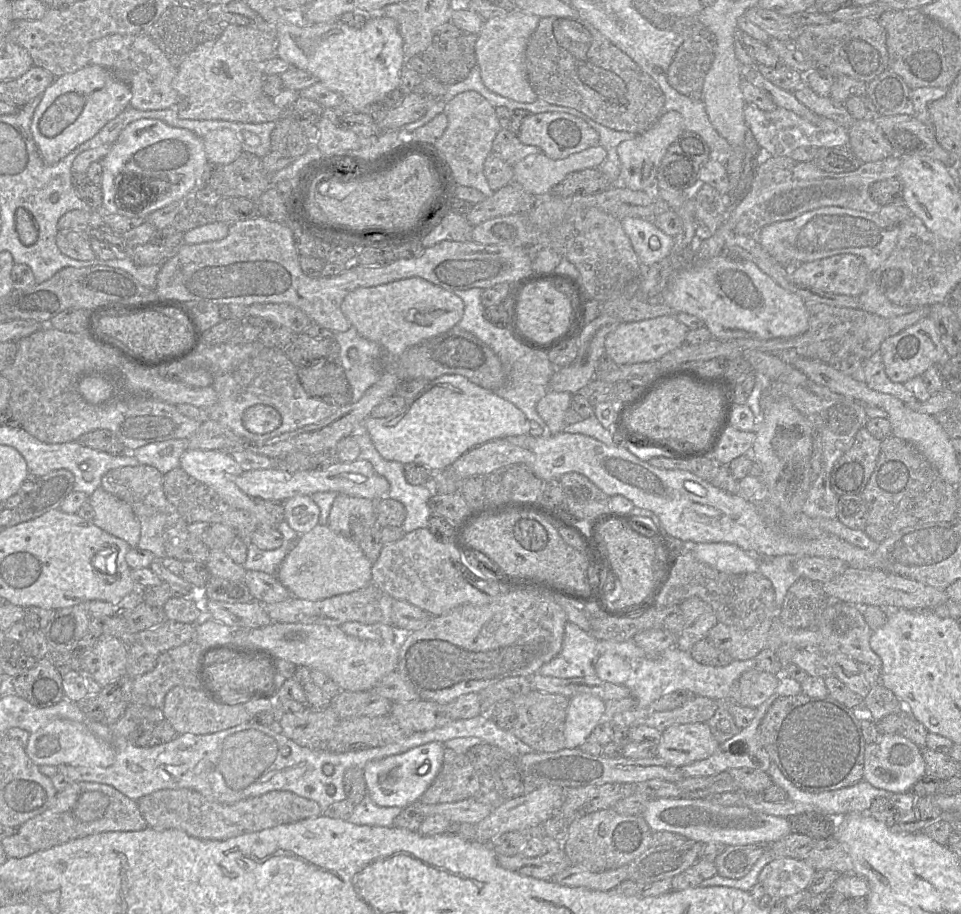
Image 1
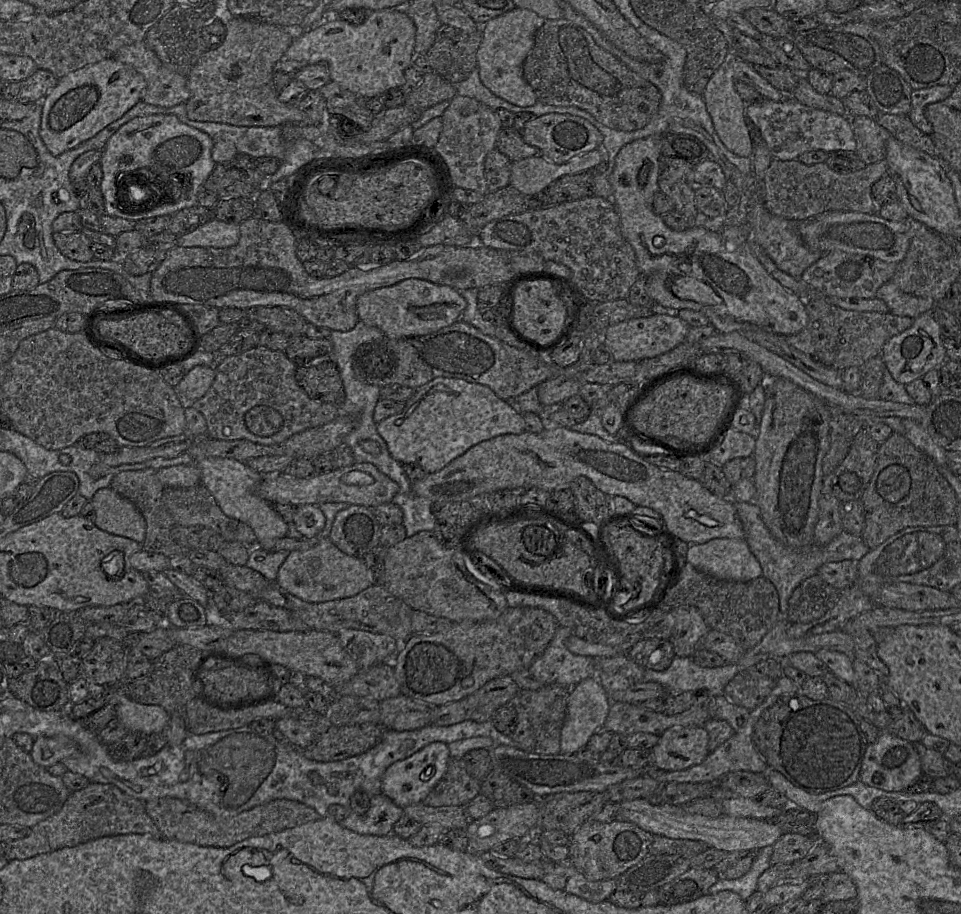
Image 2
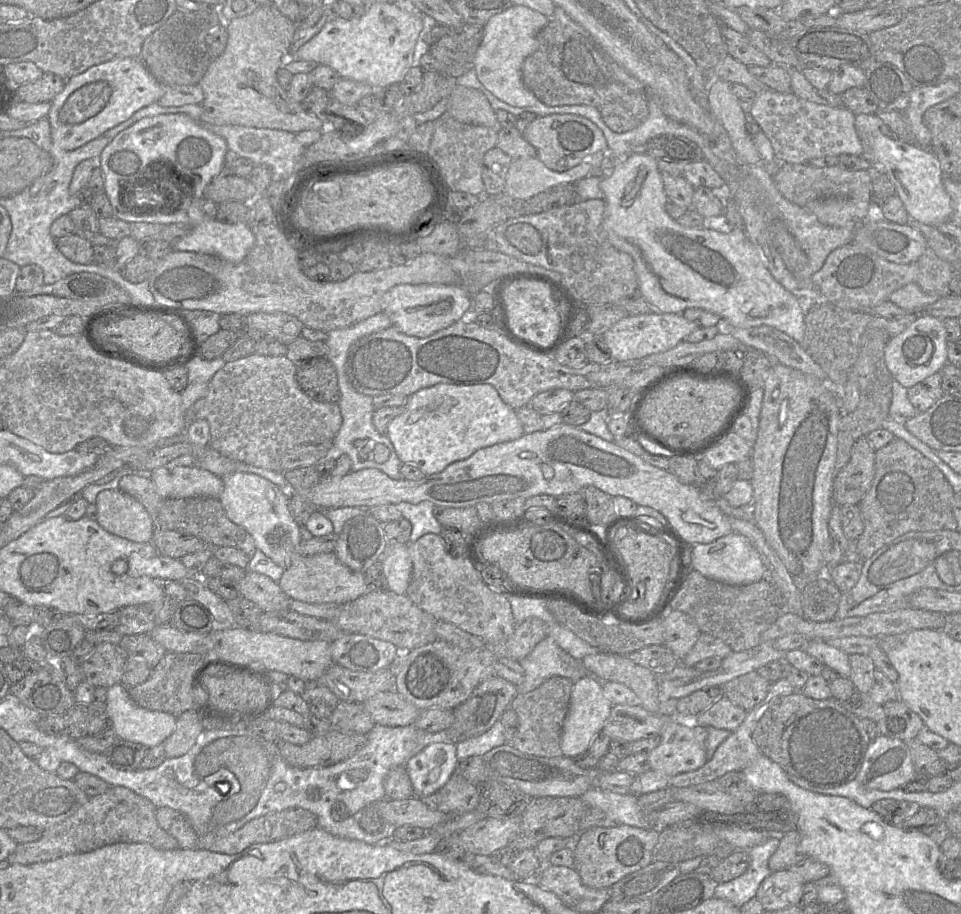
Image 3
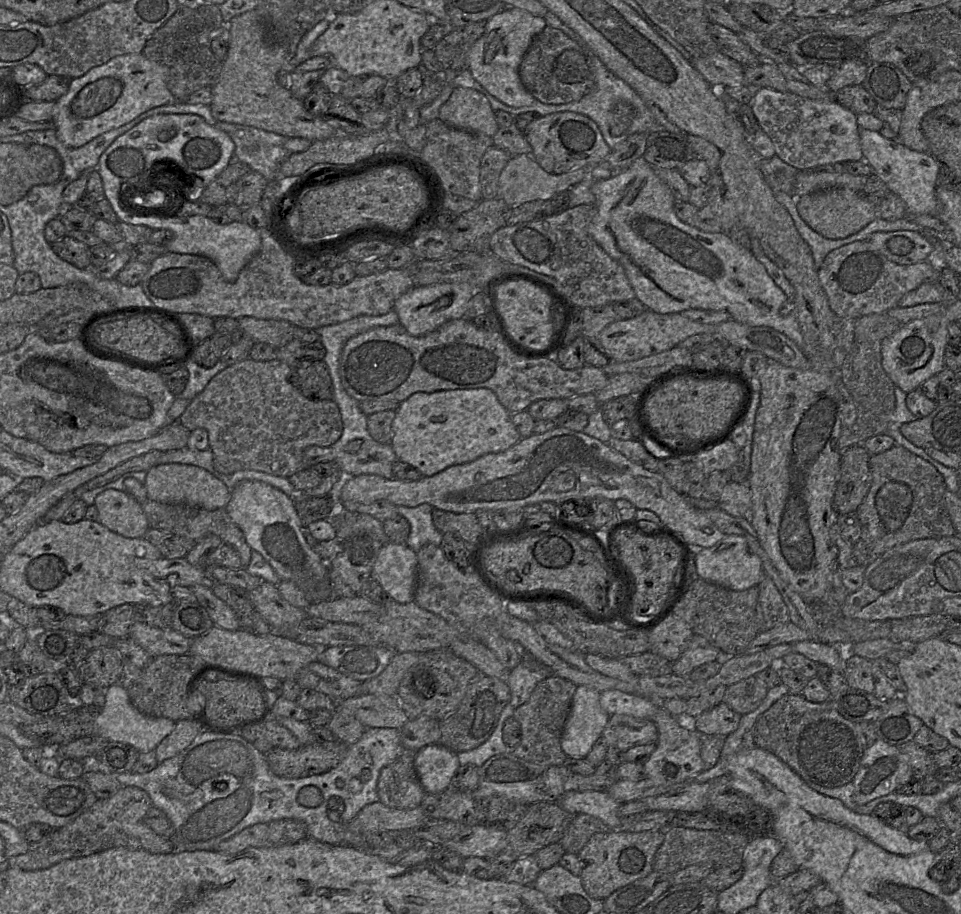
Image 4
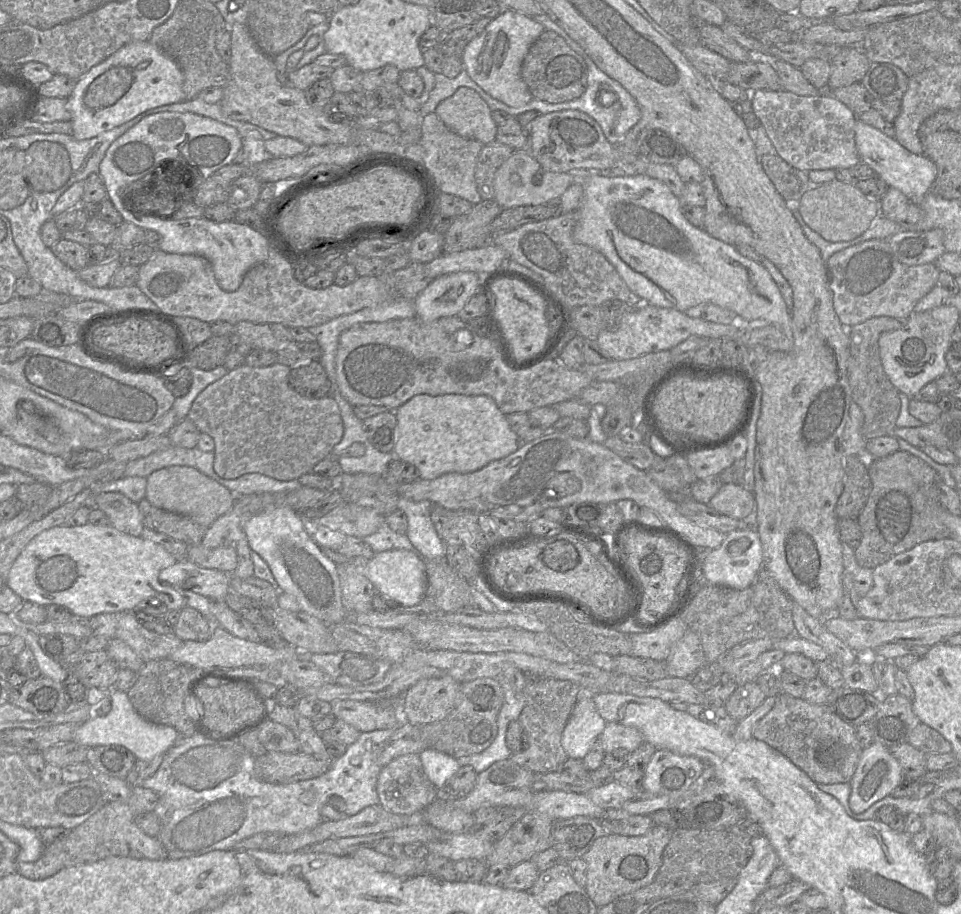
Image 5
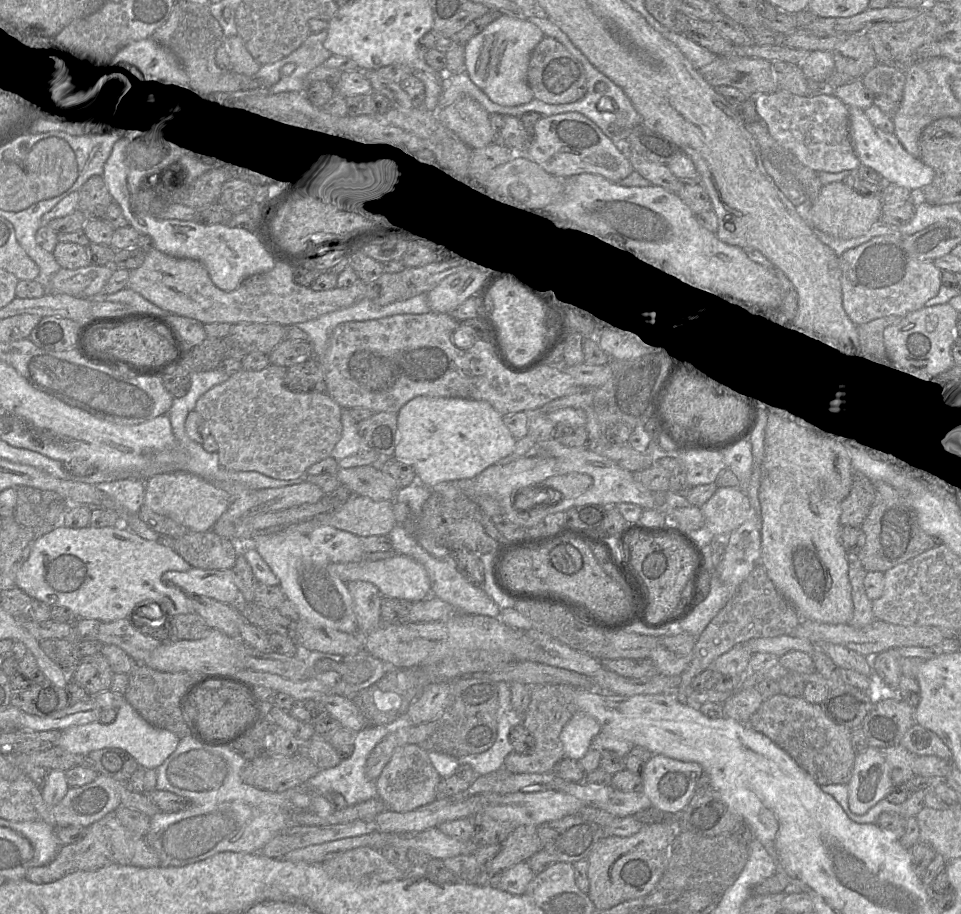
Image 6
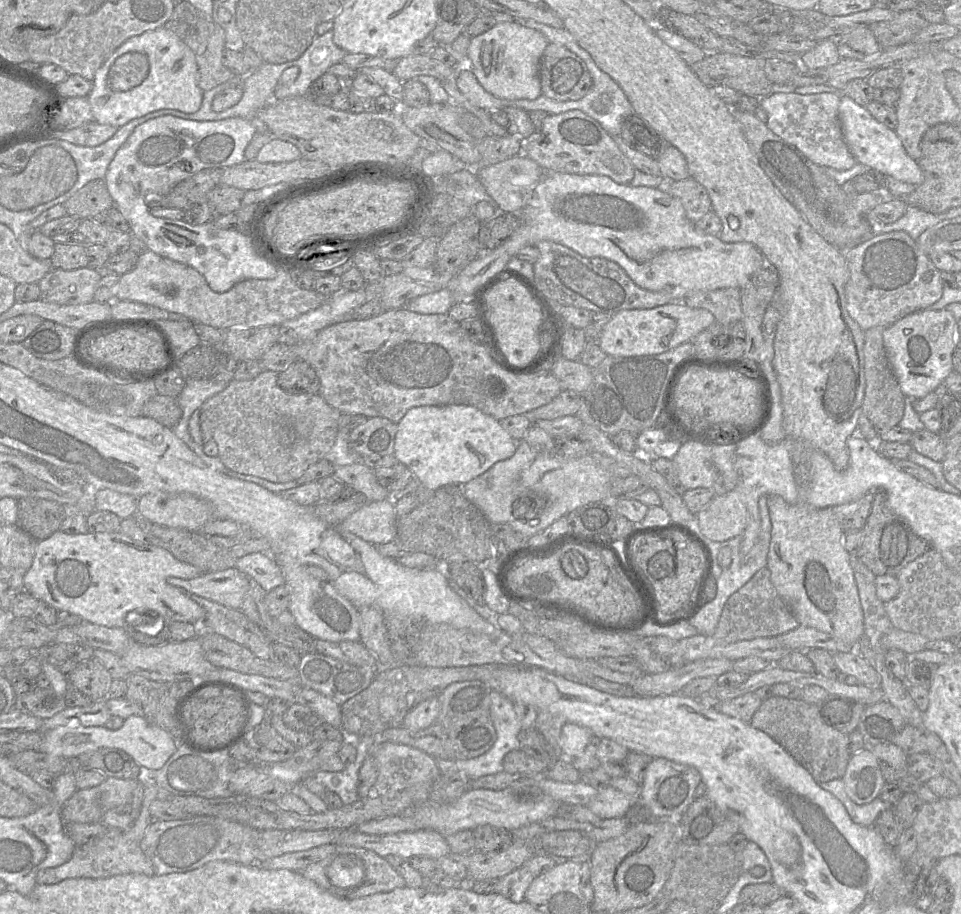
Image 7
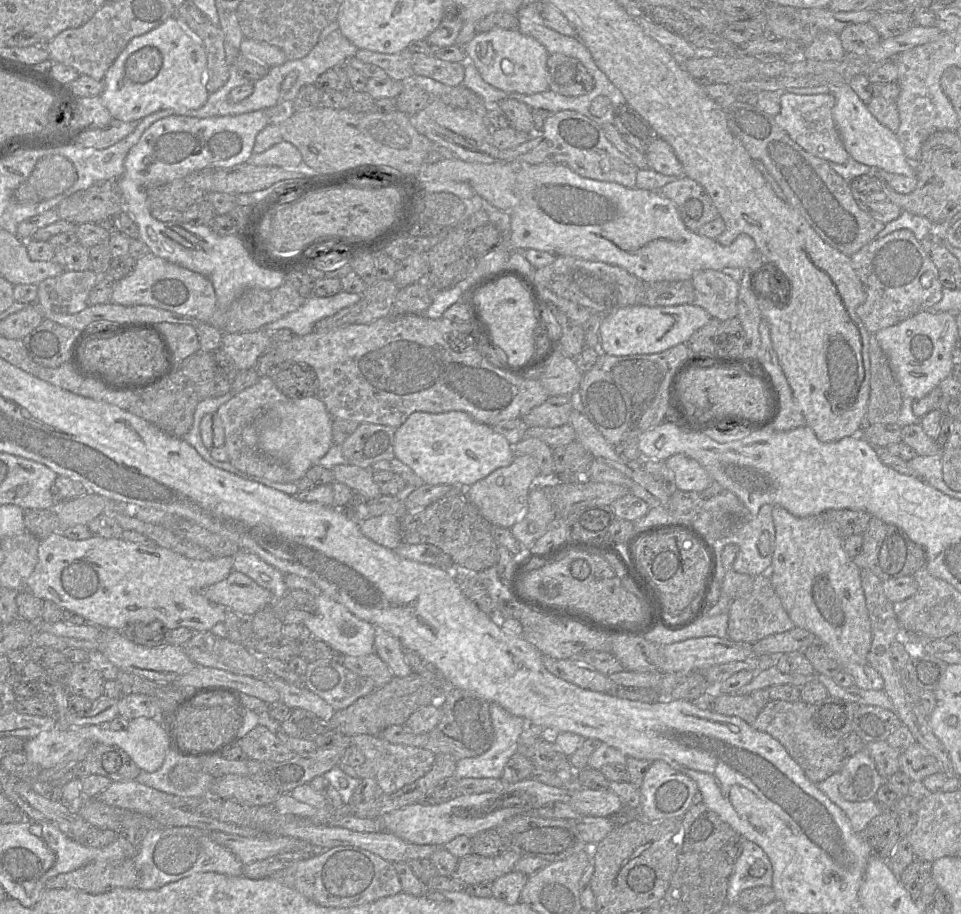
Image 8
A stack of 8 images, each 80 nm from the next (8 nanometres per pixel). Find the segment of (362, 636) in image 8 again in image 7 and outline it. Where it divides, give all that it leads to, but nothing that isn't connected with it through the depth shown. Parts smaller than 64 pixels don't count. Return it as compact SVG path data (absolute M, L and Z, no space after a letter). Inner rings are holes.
M274 553L274 557L283 572L285 584L290 588L288 609L298 627L314 639L331 642L360 641L360 615L356 606L340 595L331 582L313 576L309 571L312 565L302 564L283 553Z

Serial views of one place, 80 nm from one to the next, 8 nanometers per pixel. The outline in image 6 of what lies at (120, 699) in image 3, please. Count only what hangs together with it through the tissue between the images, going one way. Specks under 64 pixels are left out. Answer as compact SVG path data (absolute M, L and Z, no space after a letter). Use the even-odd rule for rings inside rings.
M128 703L118 710L115 720L110 724L100 721L85 725L71 726L61 732L57 746L77 755L103 748L119 748L128 752L145 769L158 768L177 748L180 738L174 733L153 727Z

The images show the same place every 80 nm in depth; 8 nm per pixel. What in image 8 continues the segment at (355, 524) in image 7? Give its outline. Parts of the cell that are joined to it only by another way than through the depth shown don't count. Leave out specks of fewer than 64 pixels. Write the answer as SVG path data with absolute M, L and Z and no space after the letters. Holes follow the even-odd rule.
M394 514L368 517L359 521L359 528L368 539L385 548L394 550L402 543L400 517Z

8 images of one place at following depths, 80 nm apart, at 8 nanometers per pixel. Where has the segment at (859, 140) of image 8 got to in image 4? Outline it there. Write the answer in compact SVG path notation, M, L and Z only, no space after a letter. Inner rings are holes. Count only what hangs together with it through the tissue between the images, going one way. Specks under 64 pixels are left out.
M860 129L860 145L864 160L871 166L874 173L887 185L890 192L898 195L905 203L908 215L937 215L939 201L936 196L939 164L929 152L912 150L898 139L887 139L877 131Z

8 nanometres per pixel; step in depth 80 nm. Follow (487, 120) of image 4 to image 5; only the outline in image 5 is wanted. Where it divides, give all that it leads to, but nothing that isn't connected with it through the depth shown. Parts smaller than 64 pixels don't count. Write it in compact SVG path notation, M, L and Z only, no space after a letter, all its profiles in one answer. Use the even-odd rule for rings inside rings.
M458 88L452 96L439 103L435 113L446 127L460 136L477 140L484 145L496 139L498 125L492 117L492 111L484 99L471 88Z

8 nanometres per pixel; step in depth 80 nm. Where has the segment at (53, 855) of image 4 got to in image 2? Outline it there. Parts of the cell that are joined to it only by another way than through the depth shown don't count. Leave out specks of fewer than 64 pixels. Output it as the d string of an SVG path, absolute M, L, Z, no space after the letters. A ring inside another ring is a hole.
M90 783L81 790L71 792L61 810L33 826L26 837L3 844L3 855L8 861L25 860L100 837L122 834L163 838L147 814L145 802L125 794L113 784Z

